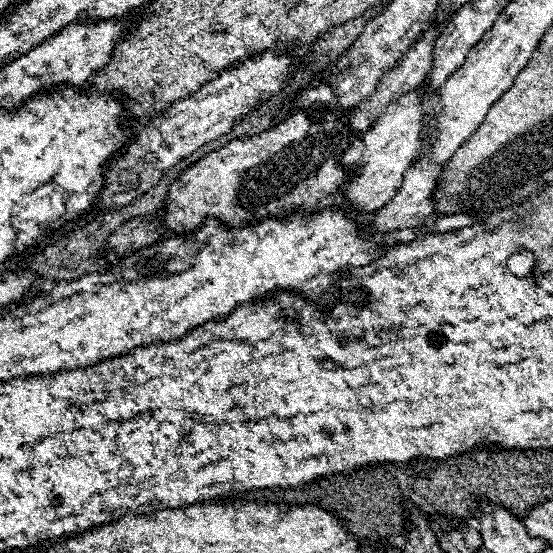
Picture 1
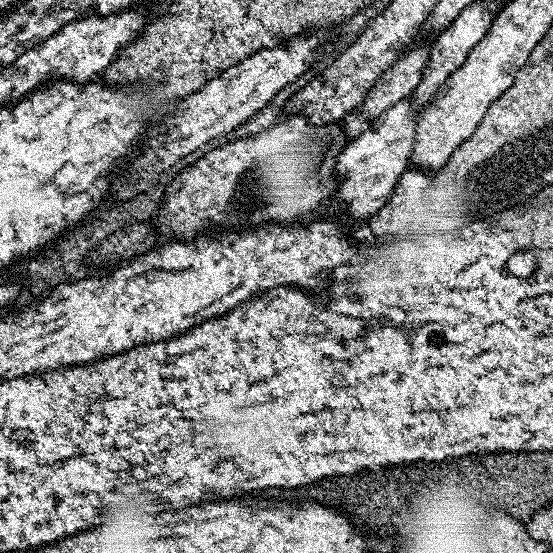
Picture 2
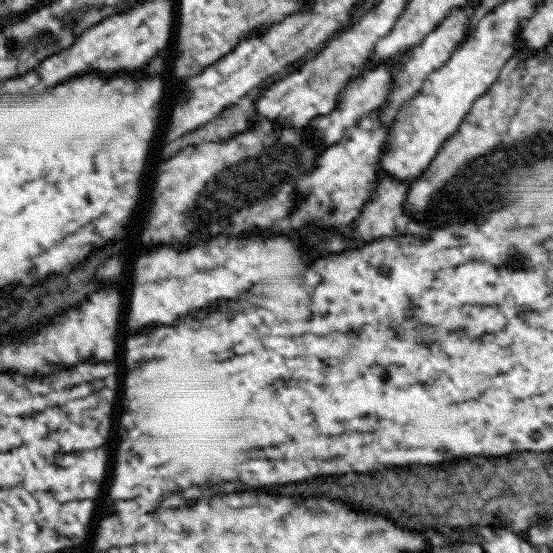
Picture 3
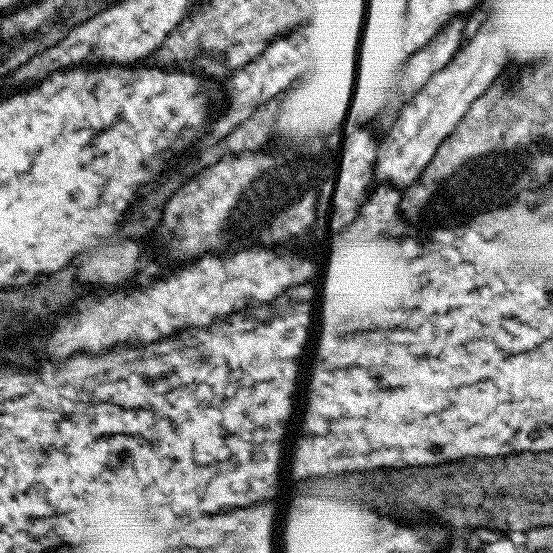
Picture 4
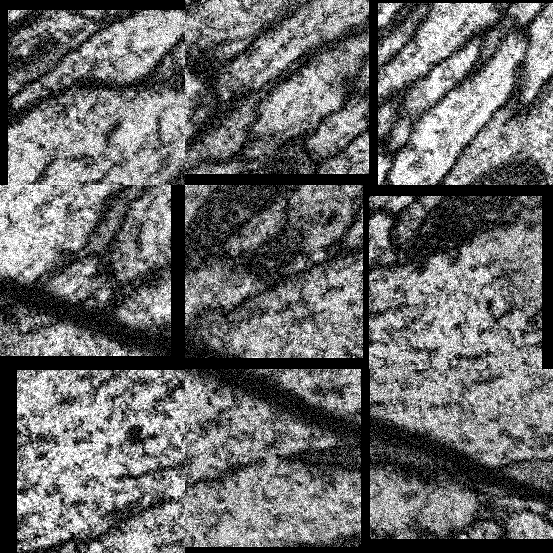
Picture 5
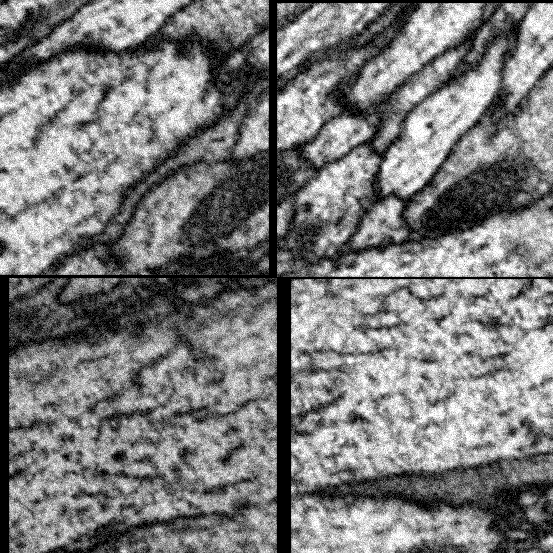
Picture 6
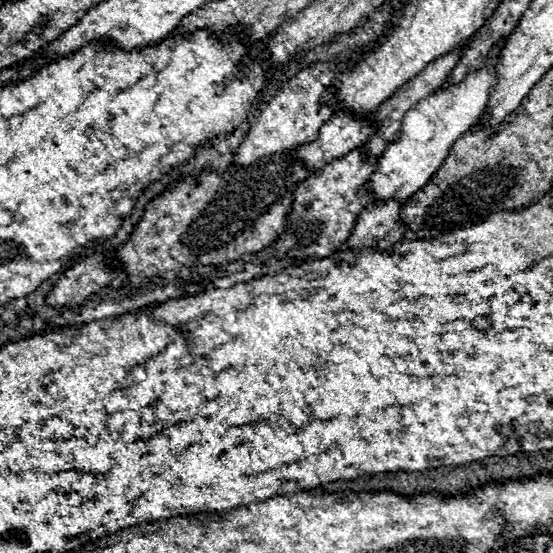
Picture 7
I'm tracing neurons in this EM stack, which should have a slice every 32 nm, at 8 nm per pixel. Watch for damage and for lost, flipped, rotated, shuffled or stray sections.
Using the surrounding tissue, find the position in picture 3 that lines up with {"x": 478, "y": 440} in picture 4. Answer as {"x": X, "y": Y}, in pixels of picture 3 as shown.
{"x": 482, "y": 440}

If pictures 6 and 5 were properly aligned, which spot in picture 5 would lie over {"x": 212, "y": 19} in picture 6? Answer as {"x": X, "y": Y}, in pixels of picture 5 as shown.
{"x": 216, "y": 20}

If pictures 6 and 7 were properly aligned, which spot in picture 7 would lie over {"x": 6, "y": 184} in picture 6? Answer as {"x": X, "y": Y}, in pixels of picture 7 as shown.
{"x": 14, "y": 186}

